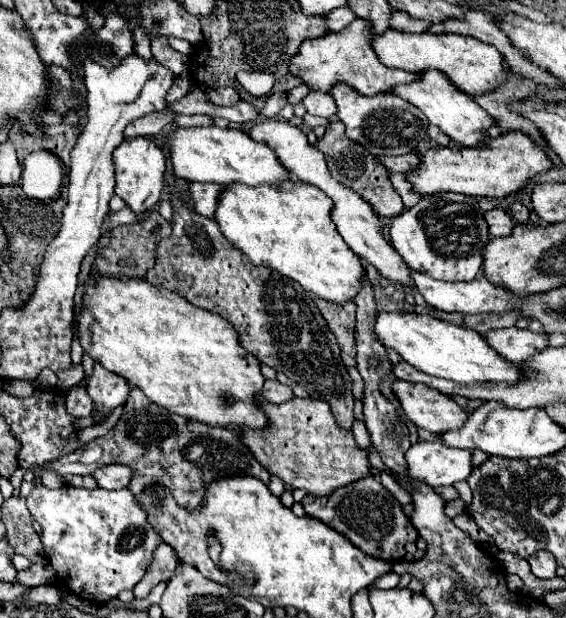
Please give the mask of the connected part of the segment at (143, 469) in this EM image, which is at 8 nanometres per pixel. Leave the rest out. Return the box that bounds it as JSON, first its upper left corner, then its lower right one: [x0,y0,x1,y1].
[33,388,271,510]

